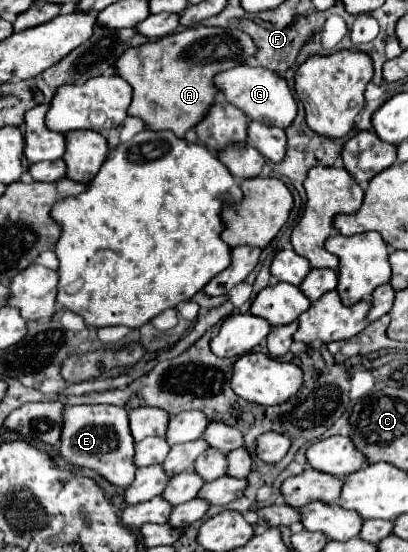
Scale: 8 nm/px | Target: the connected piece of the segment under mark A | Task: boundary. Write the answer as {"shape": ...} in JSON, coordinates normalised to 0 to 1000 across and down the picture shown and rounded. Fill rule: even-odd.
{"shape":[[[478,47],[306,91],[277,123],[326,159],[316,210],[346,214],[360,236],[419,236],[449,250],[522,188],[522,138],[605,112],[625,91],[620,72],[591,54]]]}

